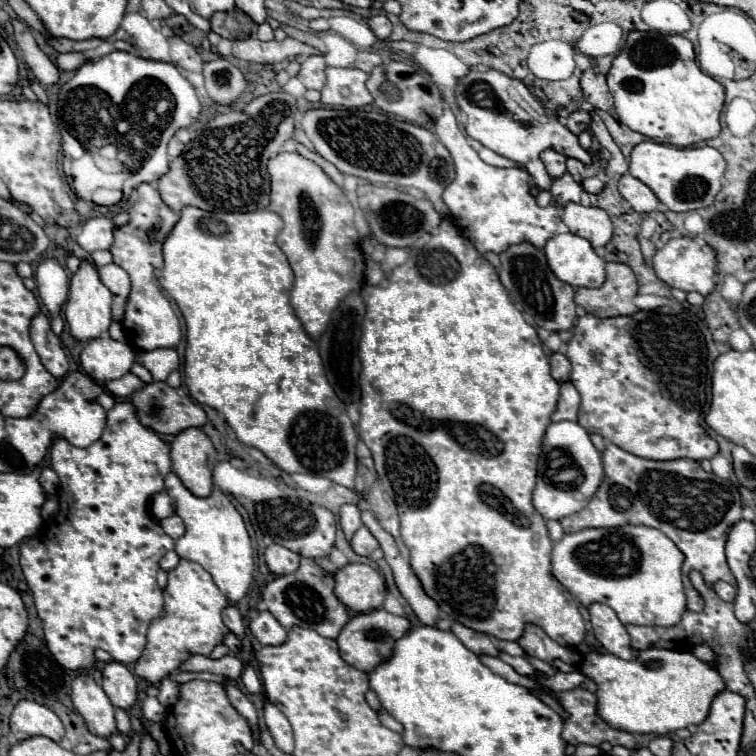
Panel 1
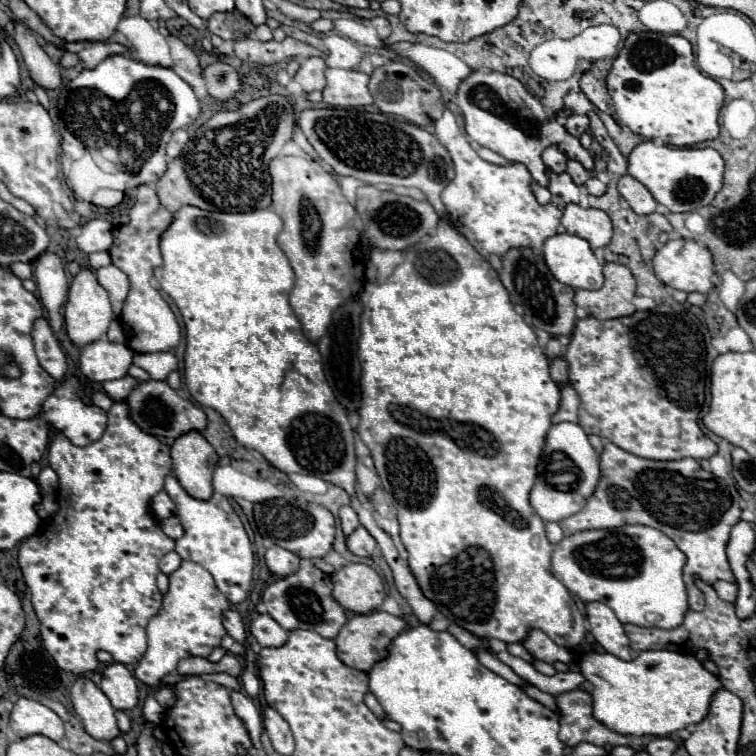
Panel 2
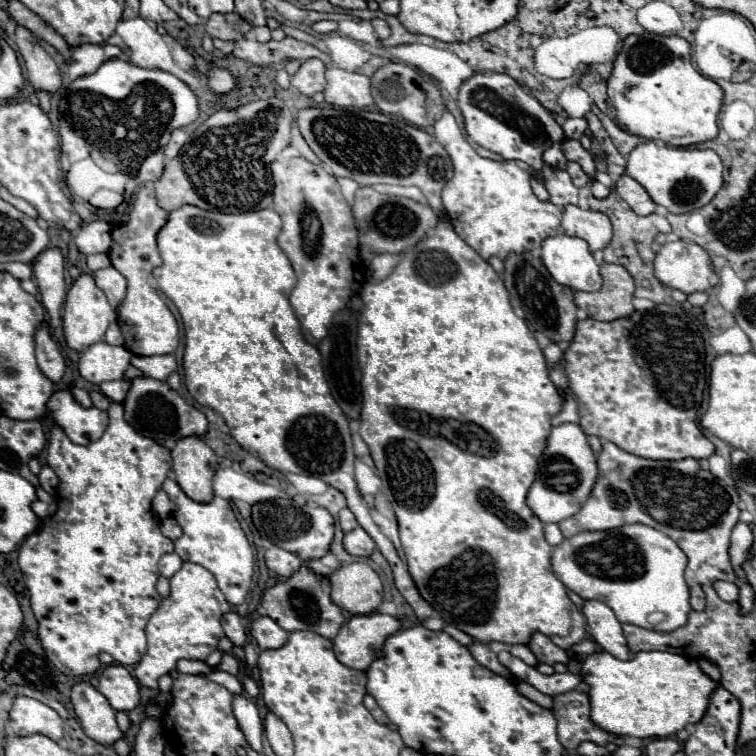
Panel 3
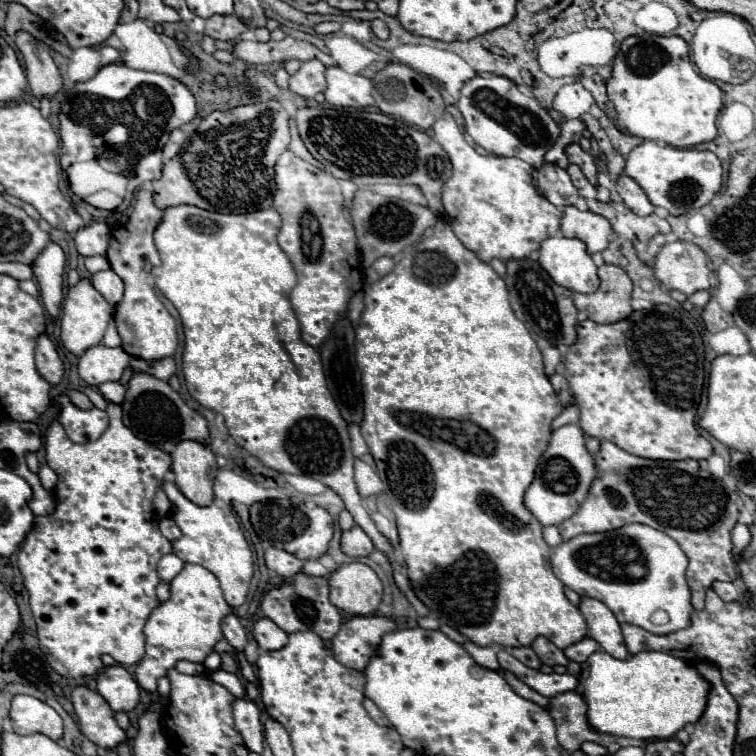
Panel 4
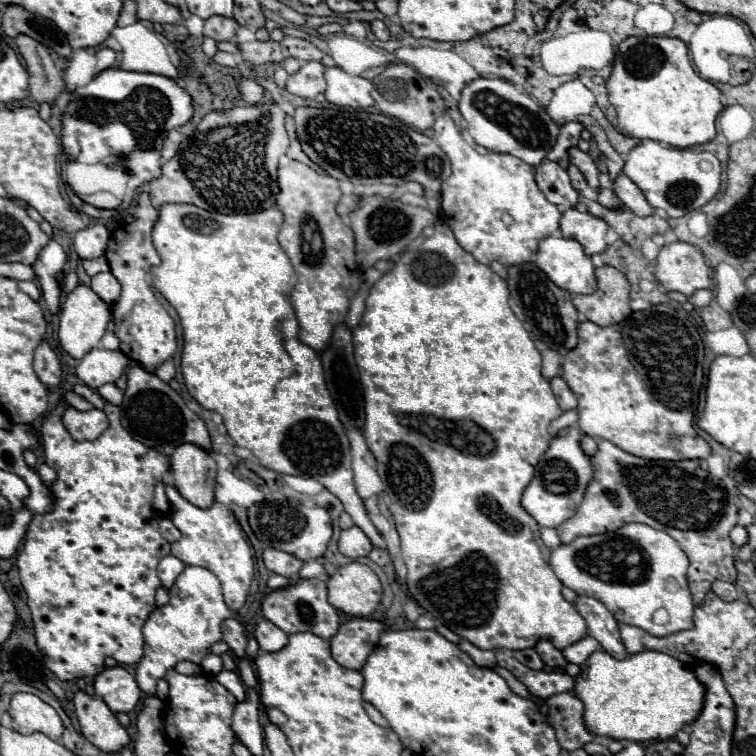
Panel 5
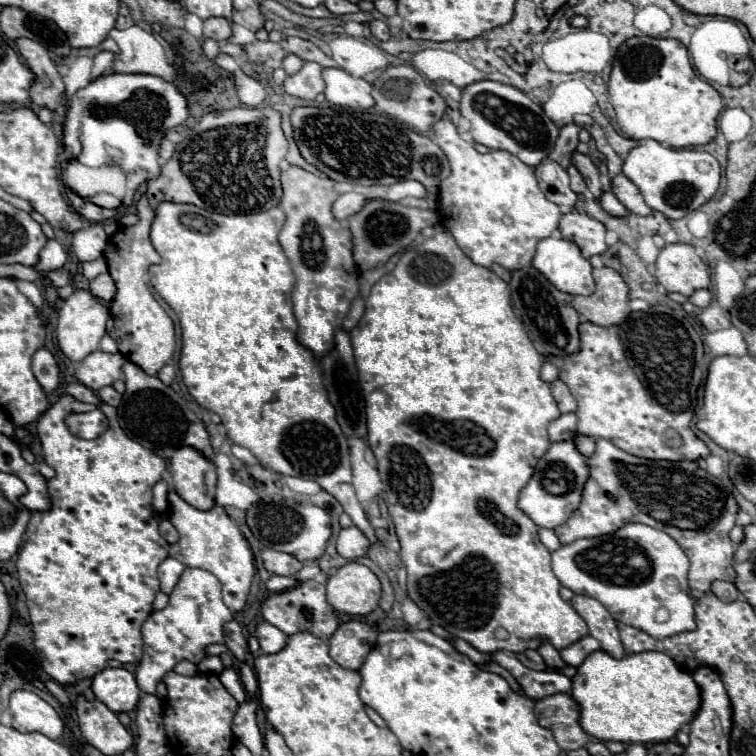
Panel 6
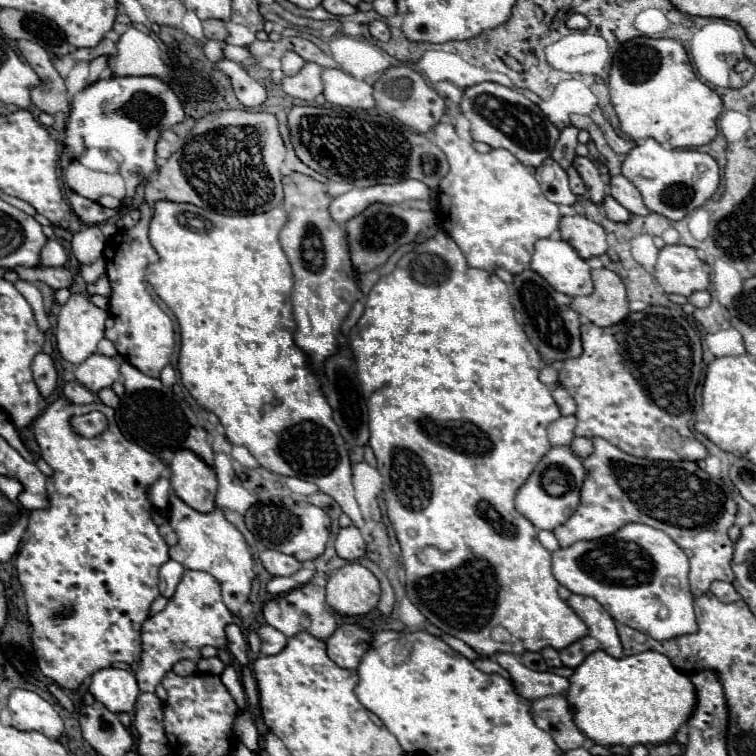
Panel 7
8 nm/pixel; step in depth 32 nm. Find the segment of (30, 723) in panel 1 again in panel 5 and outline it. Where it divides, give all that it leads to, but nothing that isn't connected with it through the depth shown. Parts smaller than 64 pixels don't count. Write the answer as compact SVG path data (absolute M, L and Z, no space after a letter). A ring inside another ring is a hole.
M16 692L12 696L10 716L12 716L12 728L20 734L42 732L52 740L60 740L64 732L58 712L50 704L28 692Z

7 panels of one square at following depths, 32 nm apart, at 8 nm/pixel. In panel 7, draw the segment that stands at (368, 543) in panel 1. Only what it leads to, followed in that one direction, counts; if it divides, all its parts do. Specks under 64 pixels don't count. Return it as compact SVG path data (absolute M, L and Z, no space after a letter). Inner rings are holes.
M356 526L342 528L336 538L336 554L348 562L362 558L366 552L366 542Z

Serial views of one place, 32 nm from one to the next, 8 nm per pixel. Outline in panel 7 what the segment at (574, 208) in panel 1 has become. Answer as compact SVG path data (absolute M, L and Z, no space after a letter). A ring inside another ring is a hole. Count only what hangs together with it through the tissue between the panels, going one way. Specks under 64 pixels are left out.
M564 216L560 220L560 234L560 238L572 244L572 248L576 248L578 256L584 260L602 256L608 250L604 228L586 216Z

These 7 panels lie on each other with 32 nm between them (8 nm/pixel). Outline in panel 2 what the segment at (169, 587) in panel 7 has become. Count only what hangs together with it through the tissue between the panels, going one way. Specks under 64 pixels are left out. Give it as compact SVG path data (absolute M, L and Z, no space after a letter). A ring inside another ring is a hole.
M168 552L162 560L160 560L160 570L166 574L166 576L170 576L176 568L180 568L180 556L176 554L176 552Z

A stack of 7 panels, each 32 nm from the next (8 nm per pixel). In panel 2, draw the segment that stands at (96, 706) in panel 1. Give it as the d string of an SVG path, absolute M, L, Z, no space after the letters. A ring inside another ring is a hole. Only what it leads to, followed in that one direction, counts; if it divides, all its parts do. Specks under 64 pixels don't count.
M78 678L72 686L72 706L86 732L104 742L112 742L122 732L116 726L114 708L104 692L88 678Z

